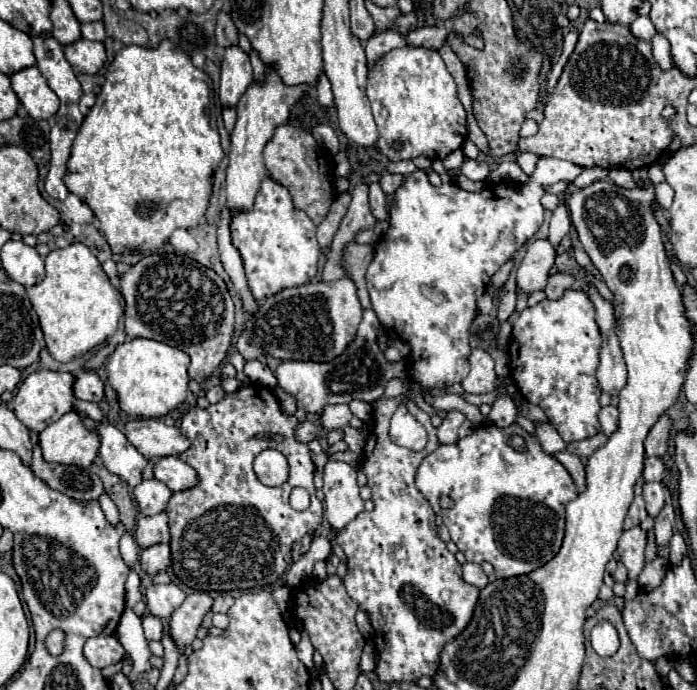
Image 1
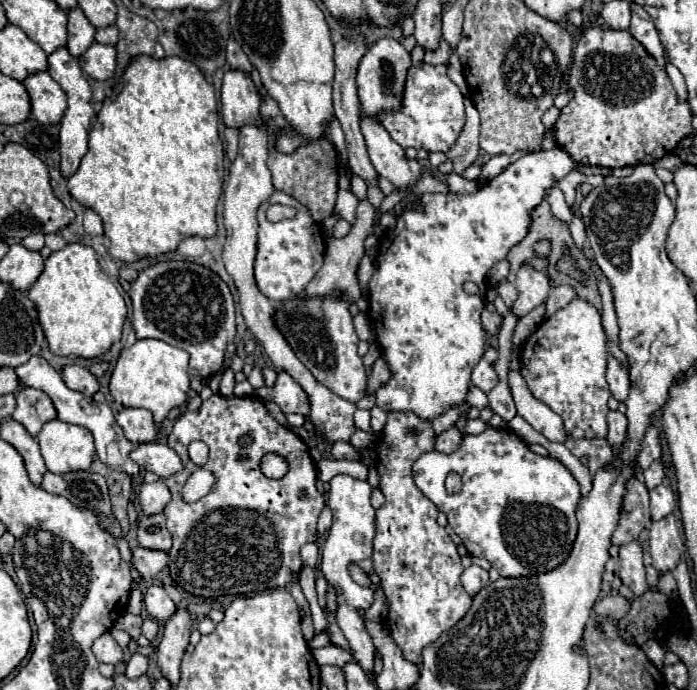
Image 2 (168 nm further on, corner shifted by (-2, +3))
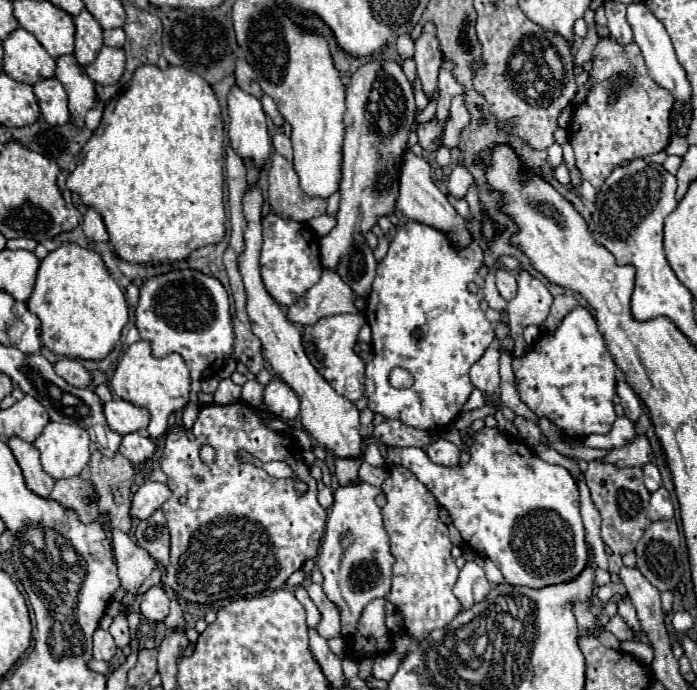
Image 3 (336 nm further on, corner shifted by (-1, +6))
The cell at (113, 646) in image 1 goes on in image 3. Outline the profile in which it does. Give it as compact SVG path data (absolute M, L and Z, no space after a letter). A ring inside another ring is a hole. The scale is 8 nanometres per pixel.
M98 628L94 632L94 658L96 660L112 660L114 654L116 654L116 644L114 644L114 638L110 636L108 630L102 630Z

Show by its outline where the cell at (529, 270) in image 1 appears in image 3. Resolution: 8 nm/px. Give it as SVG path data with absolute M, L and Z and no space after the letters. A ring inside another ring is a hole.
M522 270L518 274L518 294L514 300L508 302L506 308L510 320L510 336L518 340L522 338L522 330L526 326L530 324L540 326L550 312L550 304L552 304L552 294L542 284L542 280Z

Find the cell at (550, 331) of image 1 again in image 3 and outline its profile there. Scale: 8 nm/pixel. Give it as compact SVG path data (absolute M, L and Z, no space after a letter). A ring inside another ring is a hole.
M572 308L556 332L542 334L522 358L514 358L512 366L522 402L536 416L550 418L566 438L610 432L616 420L612 404L616 396L616 364L588 308Z

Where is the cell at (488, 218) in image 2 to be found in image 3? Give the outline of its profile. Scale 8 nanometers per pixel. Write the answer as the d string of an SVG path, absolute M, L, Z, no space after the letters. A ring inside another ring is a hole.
M482 212L482 222L476 218L466 220L468 230L472 232L472 242L464 248L458 248L446 232L440 232L438 228L426 226L422 222L406 222L402 228L398 228L396 236L390 242L388 254L378 264L376 280L372 284L372 292L368 296L366 304L366 320L372 328L372 348L374 348L374 360L366 364L366 396L368 396L368 408L372 412L380 412L386 418L398 418L404 424L420 430L444 430L462 410L464 402L472 394L474 386L468 378L470 366L482 358L490 342L494 340L494 328L486 320L480 300L482 292L470 294L468 282L484 284L484 280L478 276L478 270L484 264L484 250L480 246L480 238L486 238L490 244L498 236L498 228L494 220ZM392 368L406 368L414 376L414 384L410 388L394 388L388 382L388 374Z

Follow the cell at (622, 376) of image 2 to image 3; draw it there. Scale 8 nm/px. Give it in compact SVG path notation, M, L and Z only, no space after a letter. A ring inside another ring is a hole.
M620 380L620 382L616 384L616 392L618 392L618 396L620 396L620 404L622 404L626 416L628 416L632 422L636 422L638 416L642 414L636 392L630 388L630 384L626 384L626 380Z

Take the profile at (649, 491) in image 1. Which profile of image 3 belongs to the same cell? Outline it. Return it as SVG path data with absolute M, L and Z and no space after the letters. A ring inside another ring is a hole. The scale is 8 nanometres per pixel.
M658 488L652 498L650 498L650 510L648 510L650 520L664 520L664 518L674 518L674 506L670 500L670 494L666 488Z

